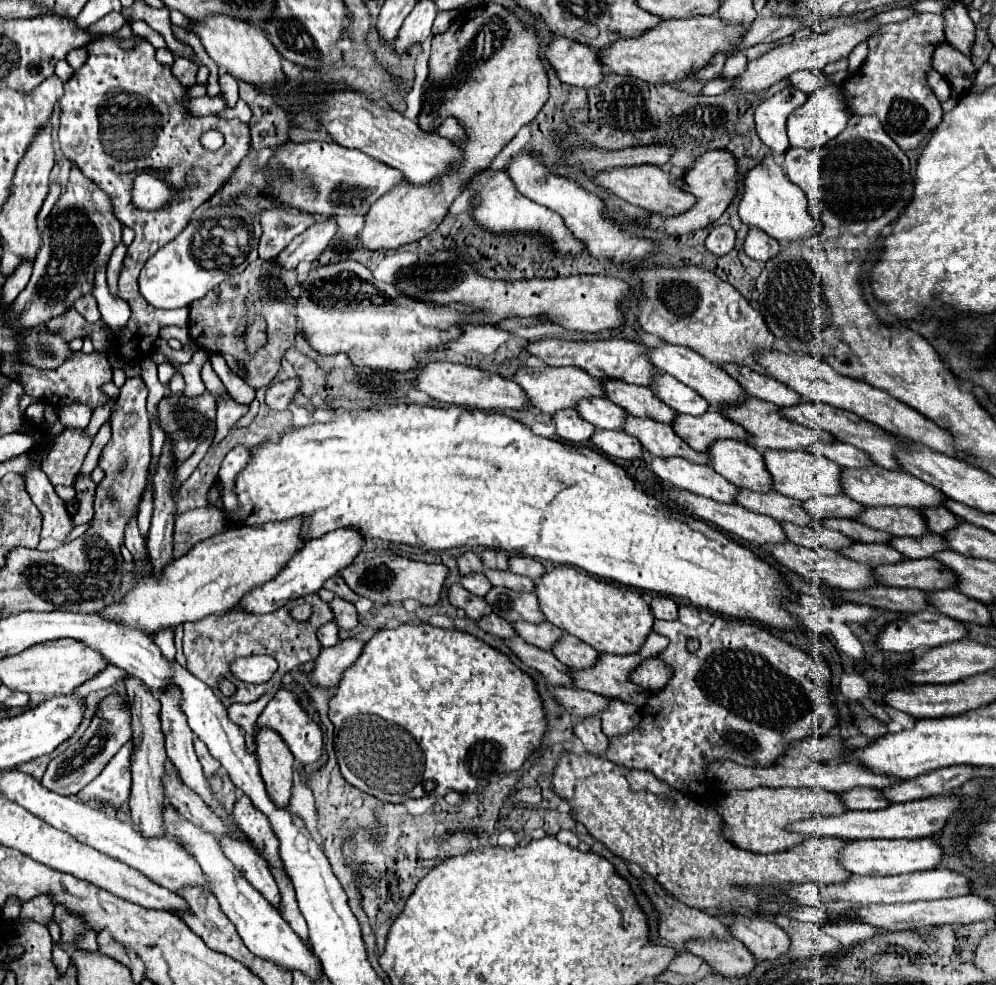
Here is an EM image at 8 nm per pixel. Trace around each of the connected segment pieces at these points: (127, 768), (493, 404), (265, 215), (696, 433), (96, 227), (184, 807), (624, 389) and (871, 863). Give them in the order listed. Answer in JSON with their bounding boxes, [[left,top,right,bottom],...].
[[75,741,133,807],[415,363,529,409],[259,207,315,261],[673,409,747,451],[5,167,121,327],[161,773,227,837],[601,379,675,425],[839,837,943,875]]

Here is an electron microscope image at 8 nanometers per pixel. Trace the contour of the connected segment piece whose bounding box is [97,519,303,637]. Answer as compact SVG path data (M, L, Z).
M265 523L263 527L227 529L197 543L187 555L171 561L163 567L161 577L149 575L139 579L137 585L119 601L111 603L97 615L105 621L115 621L125 627L137 629L149 637L163 629L175 629L177 625L199 621L207 615L223 615L257 583L267 583L279 573L279 567L301 549L299 523Z

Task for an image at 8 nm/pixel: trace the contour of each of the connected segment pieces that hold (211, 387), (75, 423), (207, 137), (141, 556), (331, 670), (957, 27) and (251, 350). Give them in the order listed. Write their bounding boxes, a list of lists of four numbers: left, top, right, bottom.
[[201,361,229,397],[59,405,93,429],[201,130,224,151],[125,517,147,567],[309,639,363,689],[943,1,975,55],[245,315,267,355]]

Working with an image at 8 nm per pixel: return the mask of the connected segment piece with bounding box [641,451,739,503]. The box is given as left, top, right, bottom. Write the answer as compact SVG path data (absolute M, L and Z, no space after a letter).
M643 451L641 457L647 465L649 471L659 475L665 483L671 483L675 487L683 487L691 493L721 501L721 503L731 503L735 499L735 489L729 481L725 481L719 473L713 471L711 465L697 465L691 463L683 457L655 457L649 451Z

